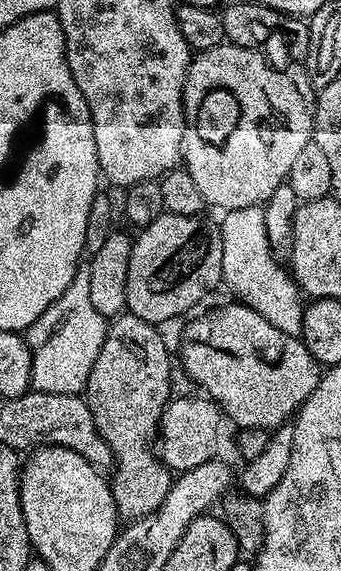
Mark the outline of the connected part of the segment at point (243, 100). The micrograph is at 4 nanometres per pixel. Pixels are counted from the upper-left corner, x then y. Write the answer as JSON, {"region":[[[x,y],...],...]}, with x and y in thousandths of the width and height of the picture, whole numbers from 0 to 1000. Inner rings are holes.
{"region":[[[654,75],[619,86],[589,88],[560,105],[545,126],[545,144],[534,154],[534,280],[551,306],[563,306],[575,327],[587,333],[595,354],[607,361],[630,359],[642,370],[666,370],[692,364],[739,364],[765,361],[789,352],[830,320],[848,312],[856,299],[856,285],[868,280],[868,271],[891,264],[891,257],[912,252],[921,238],[921,179],[927,175],[927,158],[912,149],[906,137],[883,119],[850,121],[836,128],[827,121],[801,121],[780,114],[774,102],[757,95],[754,84],[718,86],[701,79]]]}

